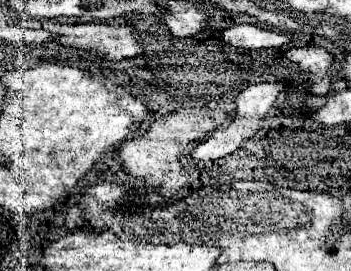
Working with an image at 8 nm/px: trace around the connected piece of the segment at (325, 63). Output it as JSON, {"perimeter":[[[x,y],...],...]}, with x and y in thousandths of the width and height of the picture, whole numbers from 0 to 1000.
{"perimeter":[[[829,173],[806,188],[806,210],[823,218],[829,232],[852,240],[852,255],[875,277],[886,306],[886,343],[892,351],[932,351],[943,328],[943,247],[949,247],[949,210],[915,181],[915,173]]]}

